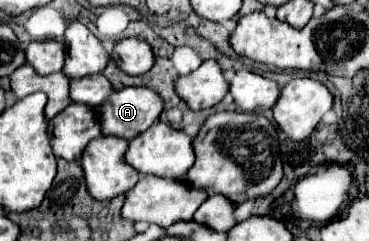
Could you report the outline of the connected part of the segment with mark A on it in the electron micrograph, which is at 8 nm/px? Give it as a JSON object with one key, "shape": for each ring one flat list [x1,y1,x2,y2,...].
{"shape":[[125,87,121,91,113,91,107,103,97,109,103,133,113,133,127,141,147,131,161,111,163,99,149,87]]}

